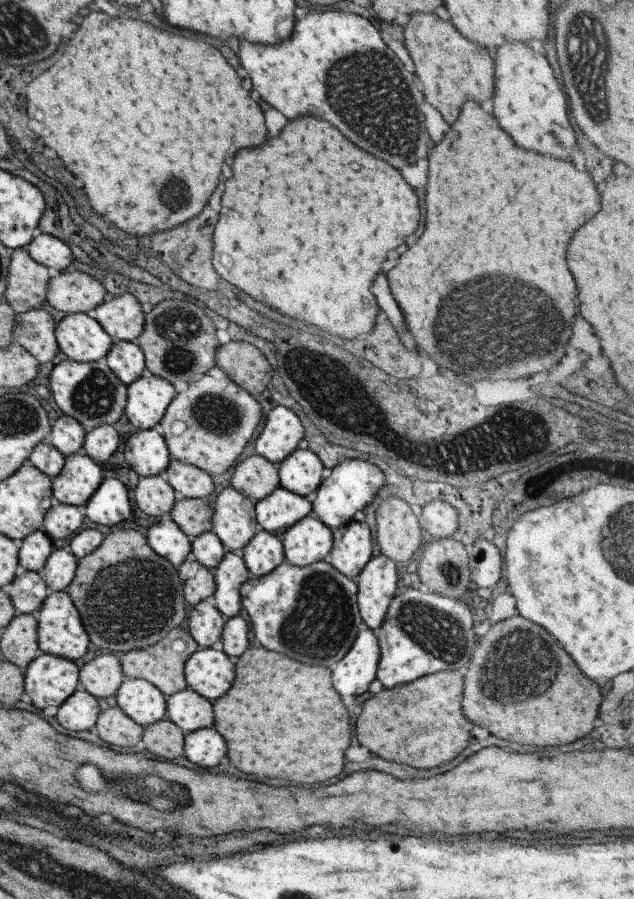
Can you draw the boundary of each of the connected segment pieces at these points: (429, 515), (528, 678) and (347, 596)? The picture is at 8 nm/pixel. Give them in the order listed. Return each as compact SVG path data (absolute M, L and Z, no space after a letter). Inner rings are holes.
M432 501L418 511L419 523L434 539L457 537L460 523L456 512L446 501Z
M513 616L492 624L487 634L488 636L485 635L479 640L480 648L476 647L471 661L464 670L462 712L464 716L468 716L468 720L488 728L494 736L502 740L528 744L528 746L558 746L566 742L576 742L578 738L591 732L599 720L601 684L588 680L578 670L574 660L566 654L566 650L548 632L544 632L544 628L532 624L522 616Z
M285 560L267 575L250 576L241 586L240 596L241 606L248 612L252 632L258 642L268 650L276 650L304 664L316 664L316 666L338 664L352 648L357 634L366 628L359 613L356 581L348 578L325 561L299 567Z

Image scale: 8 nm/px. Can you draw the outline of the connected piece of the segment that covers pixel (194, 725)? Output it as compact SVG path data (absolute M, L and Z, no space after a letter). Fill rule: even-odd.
M186 688L173 694L166 703L166 718L185 734L212 727L215 714L213 704L194 689Z

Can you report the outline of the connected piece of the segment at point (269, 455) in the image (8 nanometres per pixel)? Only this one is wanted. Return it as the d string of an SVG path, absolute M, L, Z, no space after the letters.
M284 405L269 412L266 426L256 440L256 452L270 462L282 462L303 446L305 428L298 416Z

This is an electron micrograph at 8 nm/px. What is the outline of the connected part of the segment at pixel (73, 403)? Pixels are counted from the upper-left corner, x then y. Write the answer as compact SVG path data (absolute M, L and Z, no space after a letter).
M104 357L89 363L64 360L53 368L49 379L50 383L42 391L52 393L63 414L80 421L86 432L100 425L115 426L125 417L127 385L110 370Z

